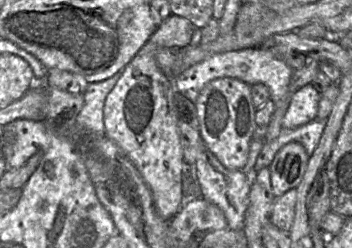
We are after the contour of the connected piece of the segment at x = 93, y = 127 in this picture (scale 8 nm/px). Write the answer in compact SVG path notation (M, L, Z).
M122 71L99 82L86 84L83 90L84 105L77 115L77 123L98 134L105 134L103 109L105 99L113 89Z

